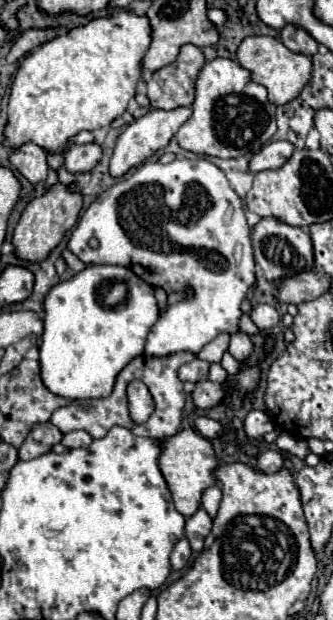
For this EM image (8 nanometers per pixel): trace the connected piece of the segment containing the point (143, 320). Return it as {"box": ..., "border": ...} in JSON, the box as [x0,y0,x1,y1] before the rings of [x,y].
{"box":[39,265,159,399],"border":[[[91,265],[69,281],[55,285],[45,297],[45,331],[39,345],[41,379],[45,387],[67,399],[109,397],[119,371],[135,357],[143,355],[145,337],[159,319],[159,305],[153,287],[121,265]]]}

